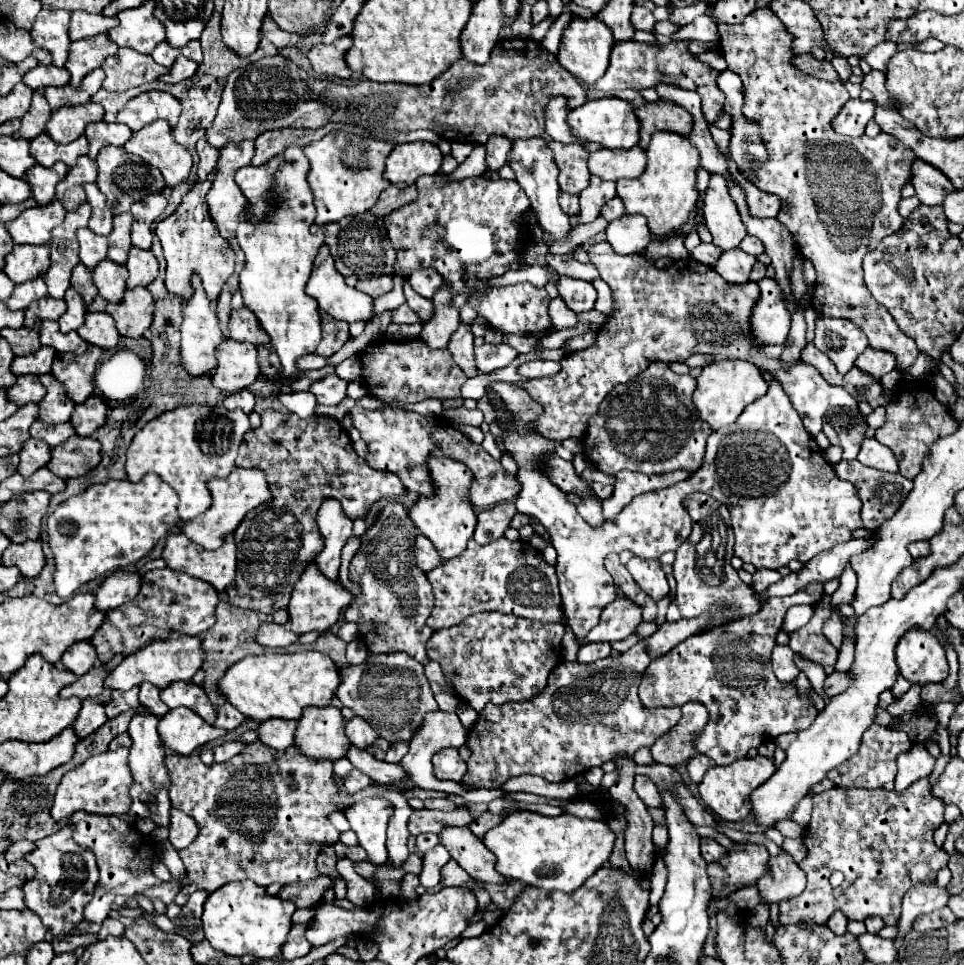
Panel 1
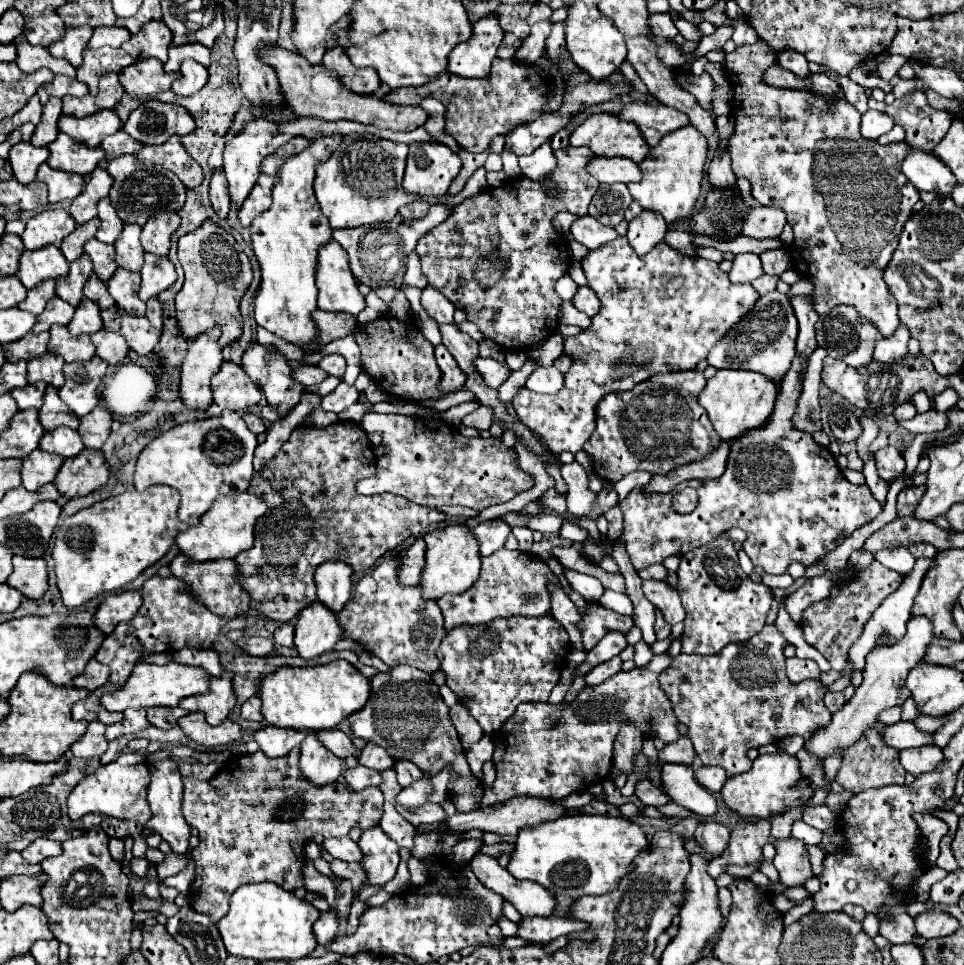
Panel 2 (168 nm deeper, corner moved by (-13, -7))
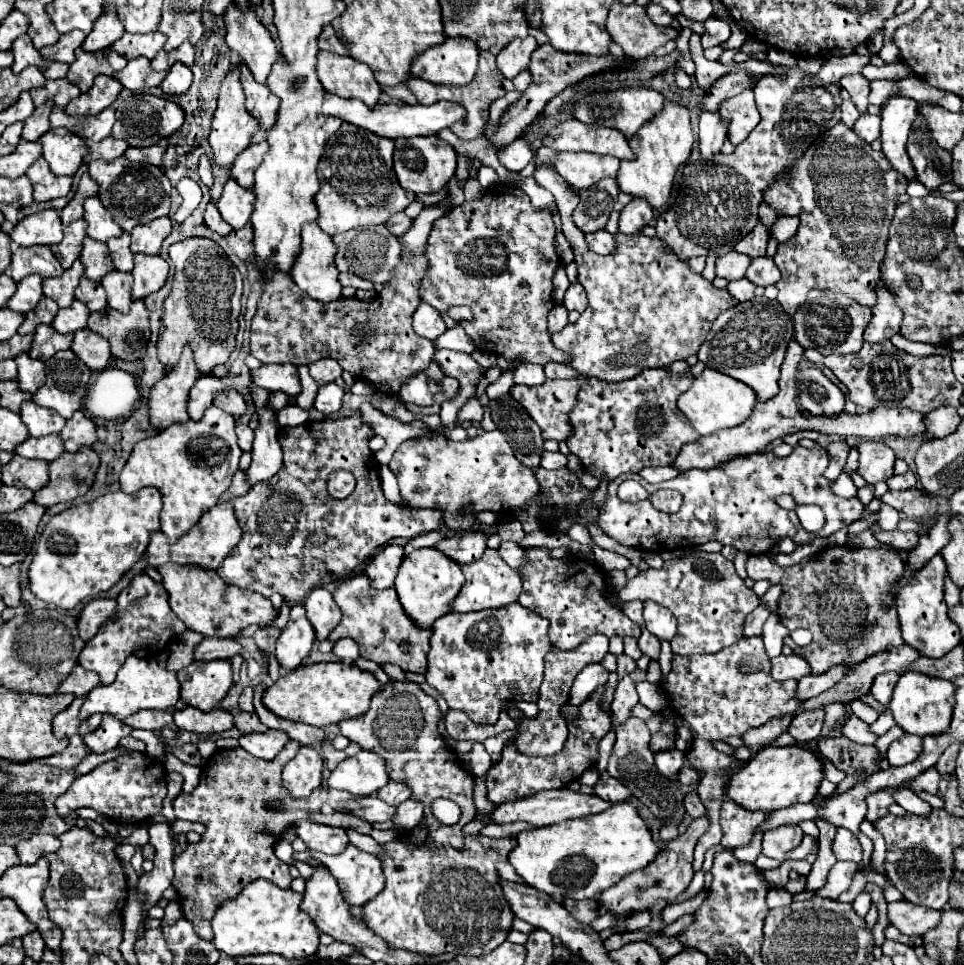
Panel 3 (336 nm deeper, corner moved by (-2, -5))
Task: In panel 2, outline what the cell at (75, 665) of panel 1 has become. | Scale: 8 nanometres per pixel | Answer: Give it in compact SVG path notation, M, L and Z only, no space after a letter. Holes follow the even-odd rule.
M91 658L85 672L73 680L73 686L95 692L103 684L107 684L107 680L109 680L109 668L105 664L99 664L95 658Z

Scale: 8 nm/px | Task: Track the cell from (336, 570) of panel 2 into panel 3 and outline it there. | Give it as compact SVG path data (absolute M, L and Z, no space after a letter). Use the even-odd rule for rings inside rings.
M320 586L308 594L308 598L304 600L304 608L306 608L308 620L316 630L318 640L324 640L330 634L330 630L340 622L340 616L342 616L332 594Z

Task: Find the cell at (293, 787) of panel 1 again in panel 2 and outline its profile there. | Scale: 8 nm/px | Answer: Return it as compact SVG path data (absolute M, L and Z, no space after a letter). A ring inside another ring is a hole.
M295 746L287 756L283 758L269 758L265 756L261 750L257 750L255 754L245 754L245 756L231 756L229 760L233 760L229 766L225 766L223 770L219 770L211 780L207 782L201 782L201 780L195 780L195 778L185 778L185 796L183 796L183 806L181 806L181 812L187 820L189 826L197 828L199 830L199 844L197 848L191 850L193 858L195 858L195 864L197 864L197 870L195 870L195 880L191 884L191 890L187 894L189 898L189 904L195 912L199 914L207 914L211 918L213 924L217 924L229 910L229 898L231 894L243 886L243 884L253 884L253 882L275 882L279 886L283 886L285 890L295 890L295 888L303 888L303 864L305 864L305 856L303 856L303 846L307 840L311 840L315 834L323 834L325 838L331 838L331 836L347 836L351 828L361 828L361 830L367 830L373 826L379 824L381 816L383 816L383 794L379 788L369 788L367 792L337 792L337 784L331 784L331 786L313 786L311 782L307 782L301 772L299 772L299 748Z

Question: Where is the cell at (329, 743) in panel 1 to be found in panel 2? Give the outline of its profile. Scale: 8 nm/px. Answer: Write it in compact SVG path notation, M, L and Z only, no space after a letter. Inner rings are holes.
M307 734L301 744L299 768L311 784L325 786L337 782L337 778L341 776L341 758L333 756L327 748L323 748L313 734Z

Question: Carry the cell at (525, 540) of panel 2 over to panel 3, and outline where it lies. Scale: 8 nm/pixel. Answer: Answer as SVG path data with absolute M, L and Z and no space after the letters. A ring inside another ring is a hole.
M502 542L498 552L502 554L502 558L516 570L520 570L520 566L526 566L528 564L528 556L526 556L526 550L516 544L516 542Z

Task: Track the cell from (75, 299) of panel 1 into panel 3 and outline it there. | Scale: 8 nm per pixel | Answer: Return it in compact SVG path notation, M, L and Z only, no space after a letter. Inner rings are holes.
M74 300L72 306L58 310L58 314L56 314L52 326L54 326L54 330L58 330L60 334L78 332L78 330L86 328L88 316L90 316L88 306L84 306L84 302L80 302L80 300Z

